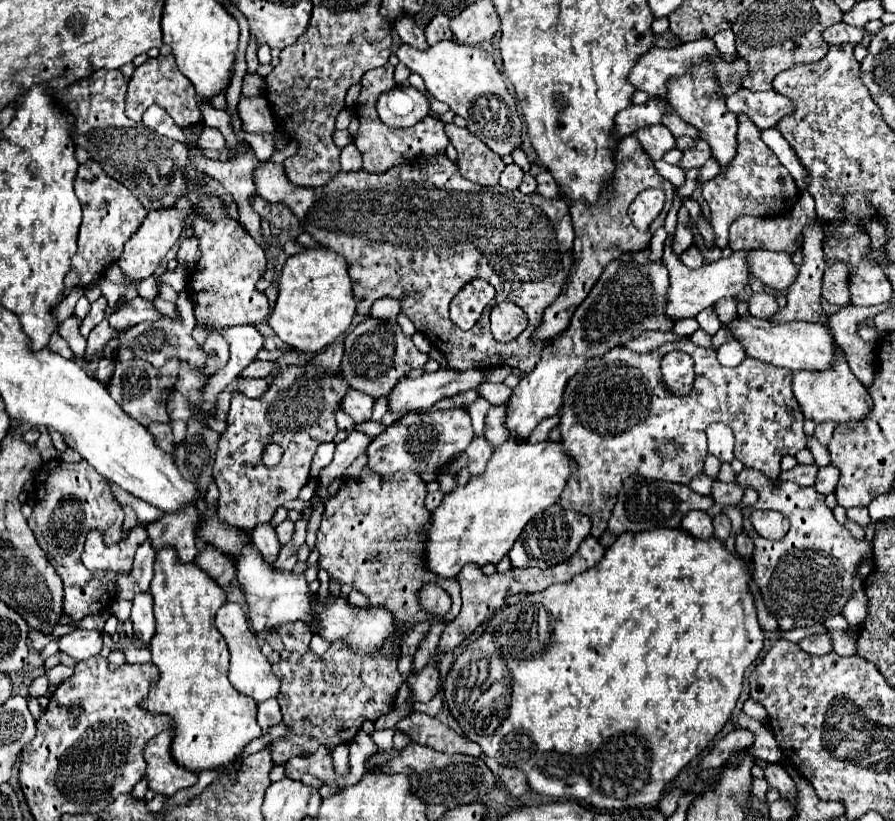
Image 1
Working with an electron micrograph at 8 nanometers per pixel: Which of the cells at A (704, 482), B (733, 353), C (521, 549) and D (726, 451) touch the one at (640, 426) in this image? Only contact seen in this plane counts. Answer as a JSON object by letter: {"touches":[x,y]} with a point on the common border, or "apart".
{"A":{"touches":[694,477]},"B":{"touches":[727,366]},"C":{"touches":[579,513]},"D":{"touches":[727,427]}}

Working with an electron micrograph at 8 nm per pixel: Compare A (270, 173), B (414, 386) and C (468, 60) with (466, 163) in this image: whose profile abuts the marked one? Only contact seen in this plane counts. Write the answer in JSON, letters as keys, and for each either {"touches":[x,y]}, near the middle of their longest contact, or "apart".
{"A":{"touches":[471,180]},"B":"apart","C":{"touches":[483,141]}}

